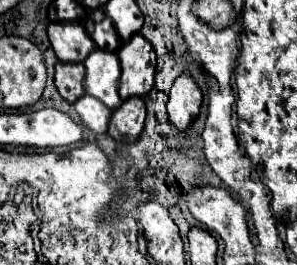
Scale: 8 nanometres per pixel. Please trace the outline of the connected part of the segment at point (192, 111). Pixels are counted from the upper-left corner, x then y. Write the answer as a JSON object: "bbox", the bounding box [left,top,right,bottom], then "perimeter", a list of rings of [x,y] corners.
{"bbox":[168,73,202,131],"perimeter":[[[190,73],[180,75],[170,91],[170,101],[168,101],[170,123],[180,131],[186,129],[198,117],[200,105],[202,105],[202,89],[196,85]]]}

